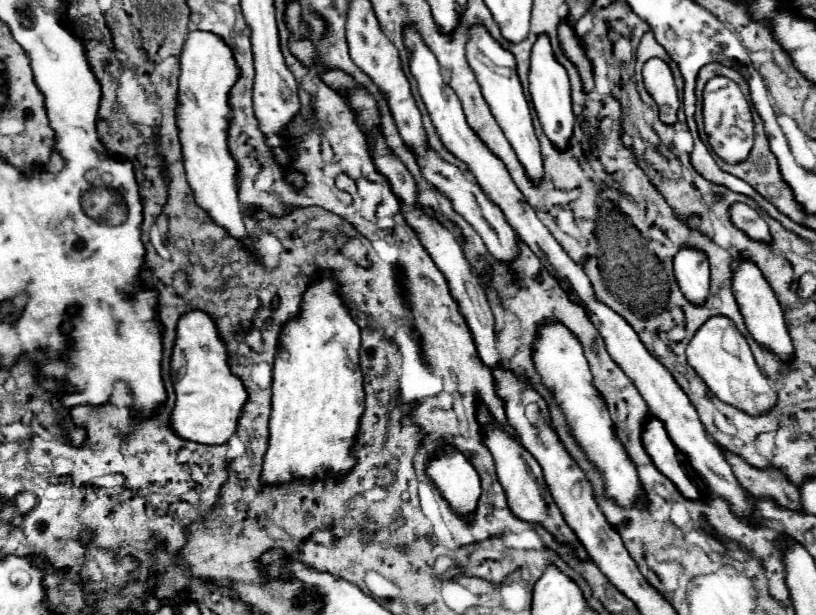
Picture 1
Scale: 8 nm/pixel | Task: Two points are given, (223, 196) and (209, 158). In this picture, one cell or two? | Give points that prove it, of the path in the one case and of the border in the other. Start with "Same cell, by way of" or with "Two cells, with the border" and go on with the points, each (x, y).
Same cell, by way of (220, 177)

